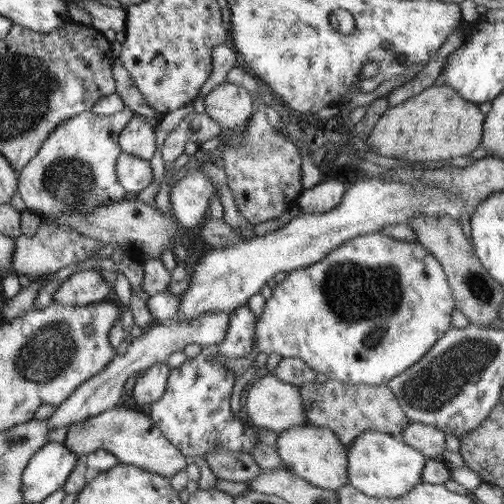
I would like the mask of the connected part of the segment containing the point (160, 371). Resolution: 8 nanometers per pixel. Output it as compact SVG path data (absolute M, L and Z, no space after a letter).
M167 362L156 363L139 374L131 394L136 410L145 410L161 398L168 384L170 370Z

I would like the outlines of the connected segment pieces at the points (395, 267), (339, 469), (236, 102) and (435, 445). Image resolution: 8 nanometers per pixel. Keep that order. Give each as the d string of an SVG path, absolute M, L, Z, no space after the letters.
M380 231L356 236L352 240L347 240L344 244L331 250L320 262L311 266L291 271L287 278L277 284L272 289L272 296L265 300L265 308L262 316L256 320L256 331L254 342L260 352L268 355L276 352L282 357L292 357L304 360L312 370L326 374L330 380L340 380L344 384L370 384L380 386L387 385L392 378L396 378L404 370L408 370L412 364L416 364L434 344L444 335L444 332L451 328L451 314L455 309L454 300L447 282L447 277L443 272L438 260L424 249L418 242L404 242L396 240Z
M314 425L288 428L278 433L276 451L280 453L280 459L284 461L285 468L294 471L300 478L317 487L336 491L349 483L348 448L329 428Z
M225 80L204 97L205 113L229 132L247 122L254 108L252 95L243 86Z
M410 422L400 437L408 446L419 450L427 459L442 459L442 454L446 452L445 431L439 428Z

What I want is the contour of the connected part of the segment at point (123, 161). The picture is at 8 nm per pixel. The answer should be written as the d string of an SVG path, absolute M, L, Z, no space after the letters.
M122 153L116 162L116 175L126 192L141 192L153 182L150 161Z

